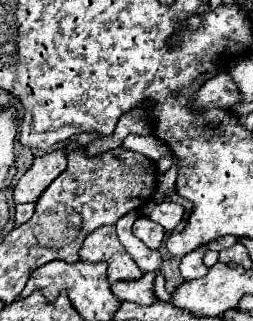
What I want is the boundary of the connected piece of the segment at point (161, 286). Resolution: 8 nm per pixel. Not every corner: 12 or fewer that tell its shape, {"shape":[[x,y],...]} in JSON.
{"shape":[[156,271],[154,292],[158,300],[169,302],[165,279]]}

